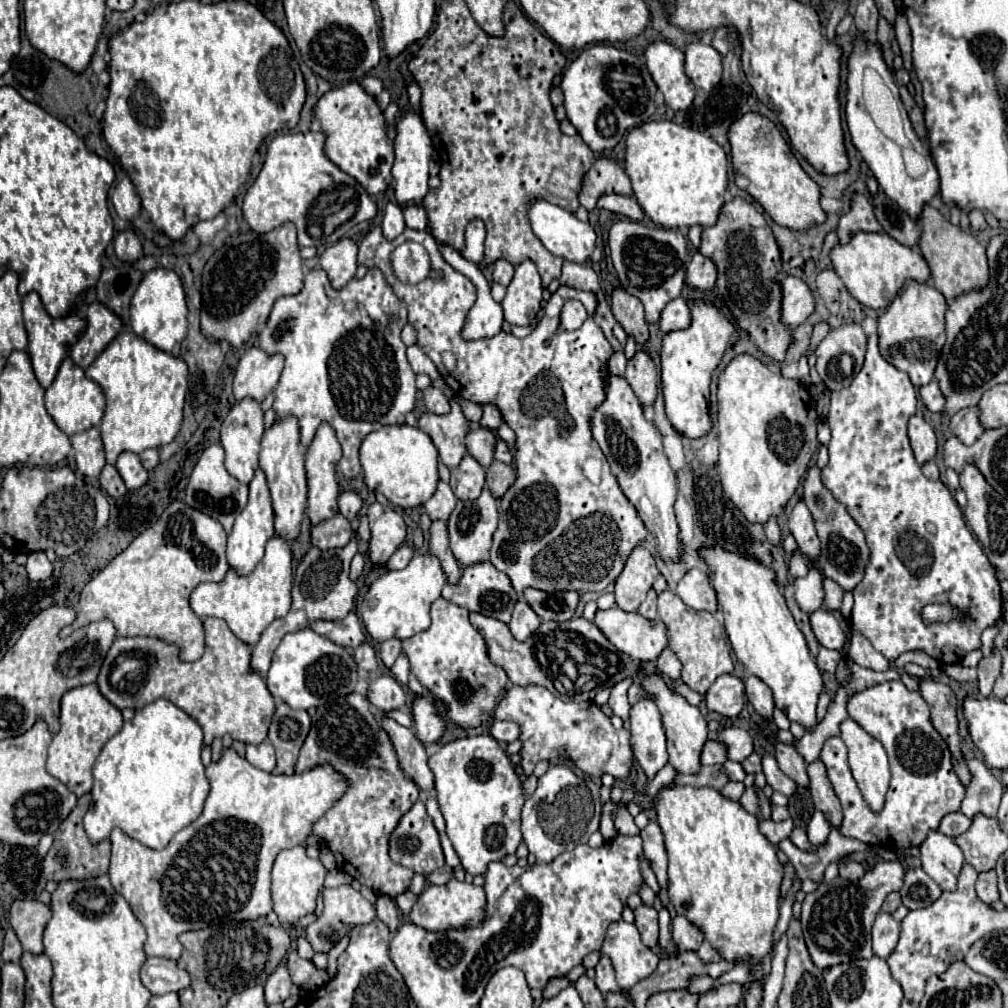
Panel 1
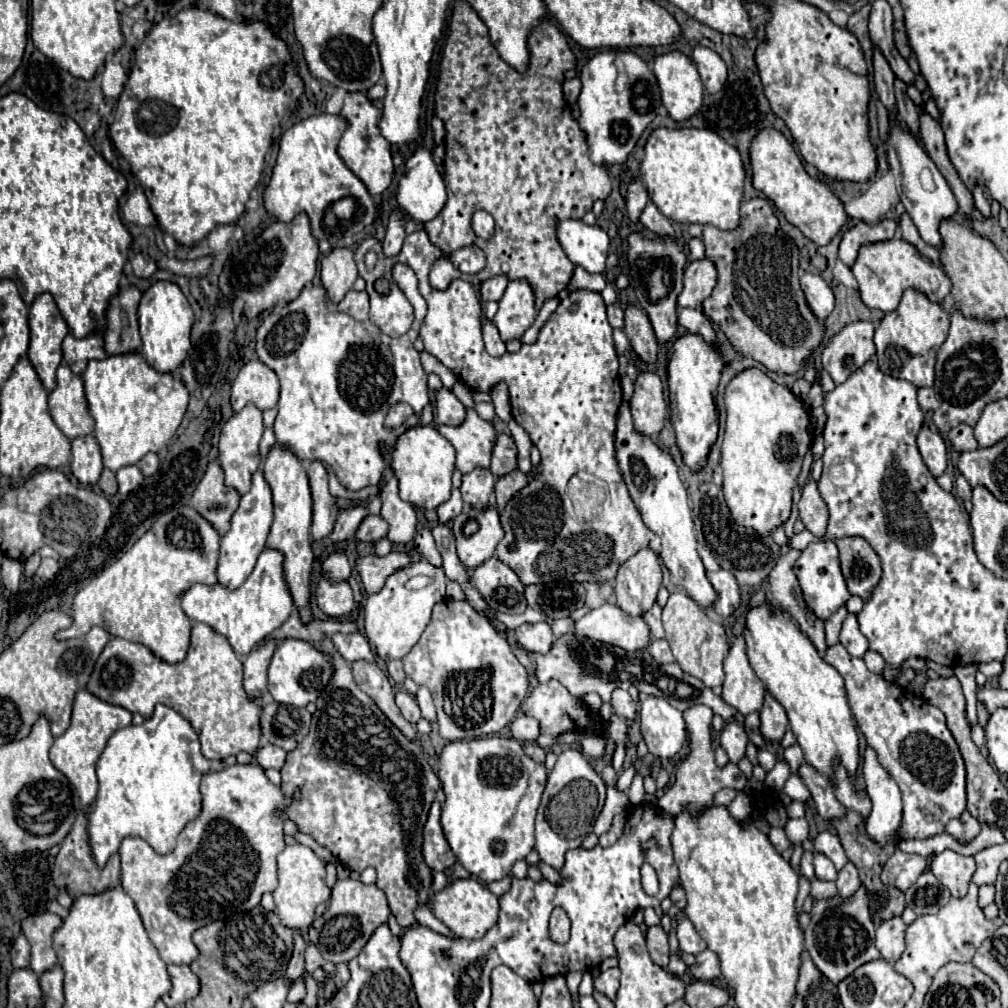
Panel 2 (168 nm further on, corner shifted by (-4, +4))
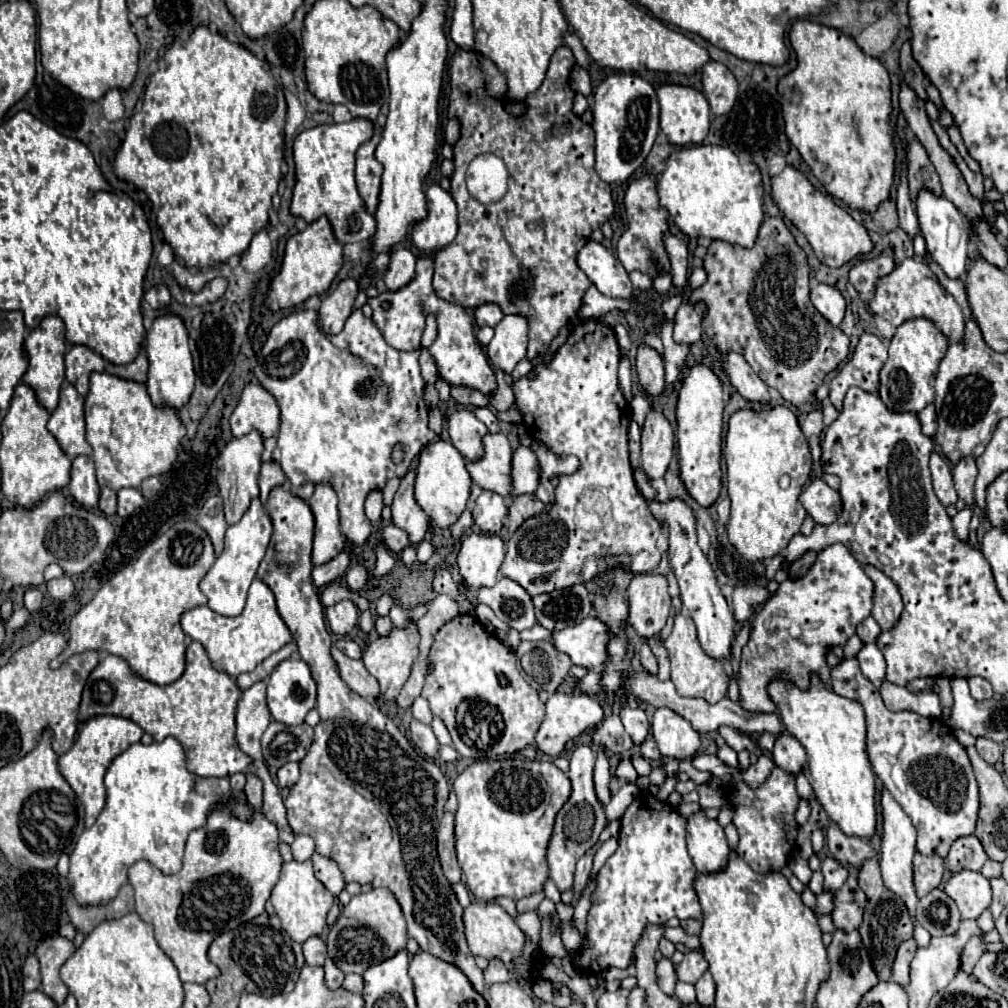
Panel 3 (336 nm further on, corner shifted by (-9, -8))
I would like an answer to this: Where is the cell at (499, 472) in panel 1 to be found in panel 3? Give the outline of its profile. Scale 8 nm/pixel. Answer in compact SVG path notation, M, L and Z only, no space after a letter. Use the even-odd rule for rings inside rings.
M535 494L515 496L511 500L511 504L509 504L509 514L507 514L507 528L509 528L509 532L515 532L525 518L541 512L543 508L545 508L543 502L537 500Z

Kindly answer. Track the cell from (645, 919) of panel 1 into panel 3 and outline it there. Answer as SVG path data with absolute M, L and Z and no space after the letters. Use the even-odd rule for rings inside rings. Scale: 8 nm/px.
M661 958L657 962L657 984L665 994L673 994L677 982L677 974L675 974L675 966L669 958Z

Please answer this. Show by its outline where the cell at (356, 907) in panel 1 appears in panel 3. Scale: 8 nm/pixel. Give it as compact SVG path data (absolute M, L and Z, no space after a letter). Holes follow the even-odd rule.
M373 888L367 894L353 896L325 938L327 956L337 964L337 968L341 968L341 972L357 974L363 974L369 966L391 958L395 952L405 948L405 942L405 918L395 896L387 888Z

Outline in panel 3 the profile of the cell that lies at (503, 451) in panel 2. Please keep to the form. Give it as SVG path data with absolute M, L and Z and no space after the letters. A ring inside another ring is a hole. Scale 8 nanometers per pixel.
M519 446L513 452L513 468L511 468L511 494L533 494L537 488L537 480L541 476L539 472L539 462L533 454L531 448Z

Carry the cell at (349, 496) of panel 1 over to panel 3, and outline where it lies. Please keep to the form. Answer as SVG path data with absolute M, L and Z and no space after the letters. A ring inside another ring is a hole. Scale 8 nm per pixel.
M343 550L333 560L329 560L325 564L313 568L313 574L311 574L313 576L313 584L317 588L323 588L323 586L327 586L327 584L343 578L343 574L345 574L347 568L349 568L349 554Z

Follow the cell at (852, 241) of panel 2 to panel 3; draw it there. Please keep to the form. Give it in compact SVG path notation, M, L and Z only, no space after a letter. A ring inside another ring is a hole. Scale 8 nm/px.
M885 250L885 252L881 252L875 258L865 258L865 260L857 262L849 270L849 282L855 286L857 292L869 294L869 292L875 290L877 278L889 274L893 268L895 268L893 254L889 250Z

